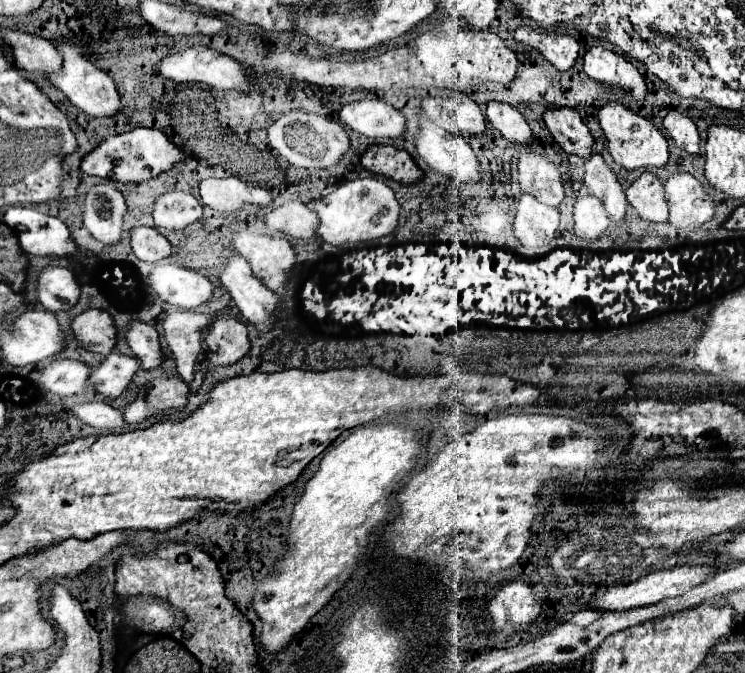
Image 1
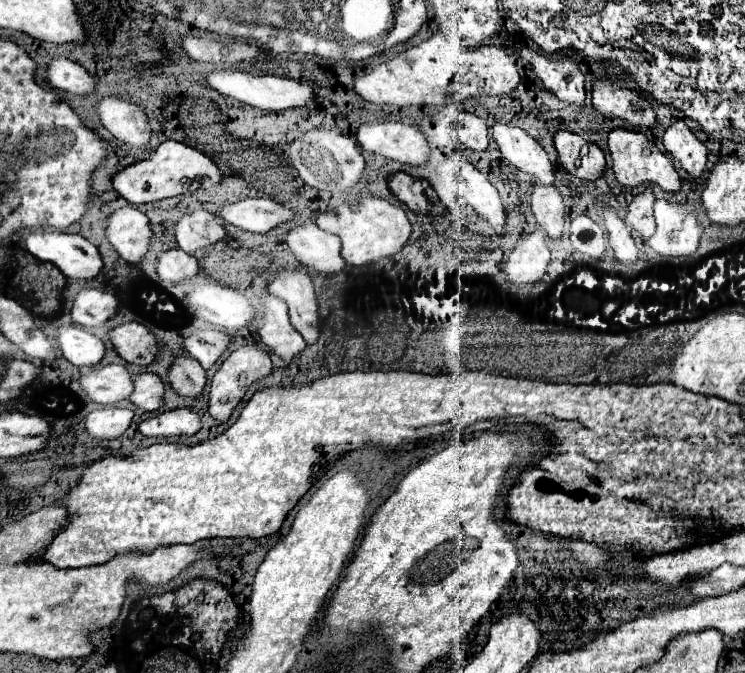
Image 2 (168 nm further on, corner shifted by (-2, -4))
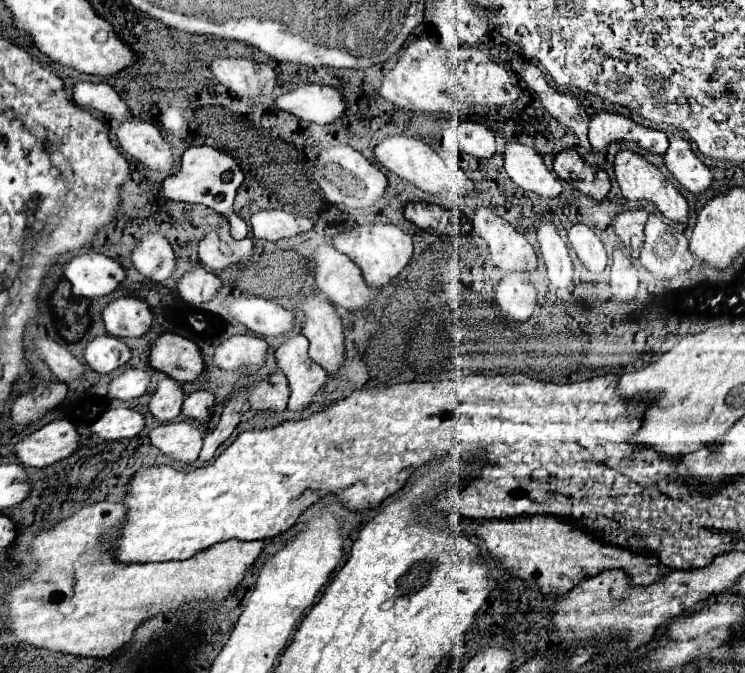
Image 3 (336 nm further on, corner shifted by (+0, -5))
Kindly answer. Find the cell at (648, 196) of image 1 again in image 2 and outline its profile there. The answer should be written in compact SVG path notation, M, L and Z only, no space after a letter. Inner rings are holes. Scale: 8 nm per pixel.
M646 189L644 193L636 195L634 201L630 203L628 207L628 215L626 215L626 225L630 225L638 235L640 239L648 239L652 237L654 229L656 229L656 223L654 223L654 215L652 215L652 205L654 205L654 195L650 189Z

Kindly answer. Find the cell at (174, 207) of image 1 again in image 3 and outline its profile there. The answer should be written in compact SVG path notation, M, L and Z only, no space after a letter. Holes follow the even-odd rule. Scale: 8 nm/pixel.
M212 228L198 242L198 258L214 272L242 262L252 254L252 238L234 240L226 228Z

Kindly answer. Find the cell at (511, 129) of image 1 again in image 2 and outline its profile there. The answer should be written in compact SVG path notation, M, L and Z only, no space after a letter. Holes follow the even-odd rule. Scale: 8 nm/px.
M496 123L492 137L504 159L518 171L530 173L540 185L554 185L554 167L540 143L520 127Z

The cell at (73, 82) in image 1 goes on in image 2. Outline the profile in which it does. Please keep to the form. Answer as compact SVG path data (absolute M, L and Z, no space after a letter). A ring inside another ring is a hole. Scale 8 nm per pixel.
M102 97L96 105L102 125L122 143L146 149L152 139L152 127L142 107L124 99Z

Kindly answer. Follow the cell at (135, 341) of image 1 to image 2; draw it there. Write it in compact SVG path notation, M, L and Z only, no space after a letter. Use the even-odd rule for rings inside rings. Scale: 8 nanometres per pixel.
M180 355L176 363L170 367L168 383L174 387L174 391L180 397L190 397L198 401L202 397L204 385L206 385L206 371L202 365L186 355Z

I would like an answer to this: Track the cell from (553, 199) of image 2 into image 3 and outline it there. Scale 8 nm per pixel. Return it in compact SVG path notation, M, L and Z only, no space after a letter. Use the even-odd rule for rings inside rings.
M550 220L540 222L538 244L540 244L542 258L546 262L546 268L548 268L548 280L560 288L570 286L574 268L572 268L572 262L568 256L566 242L560 238L558 226L554 226L554 222L550 222Z

